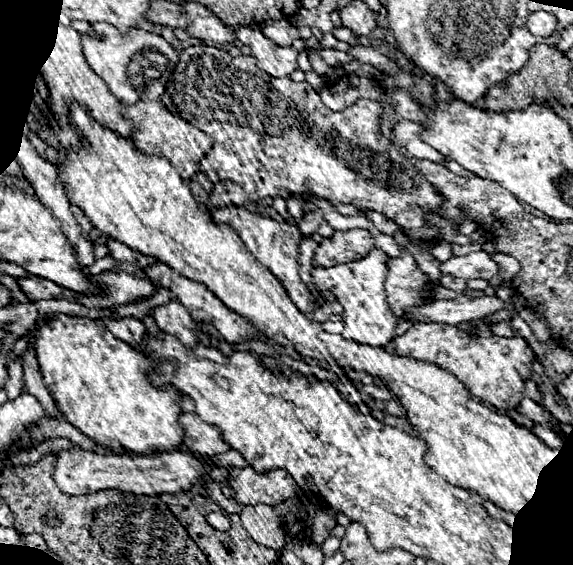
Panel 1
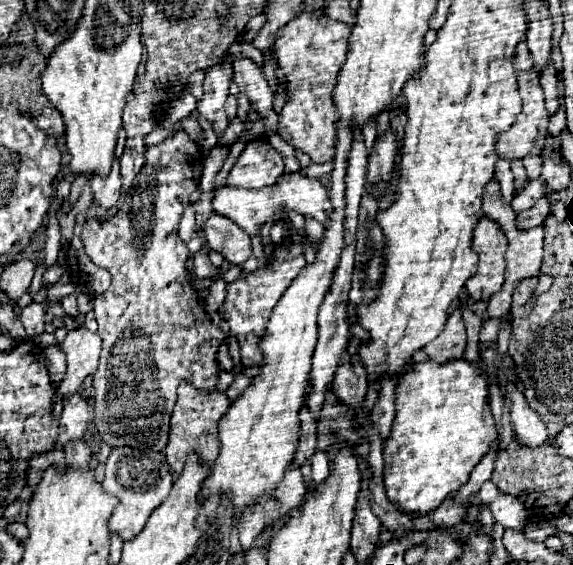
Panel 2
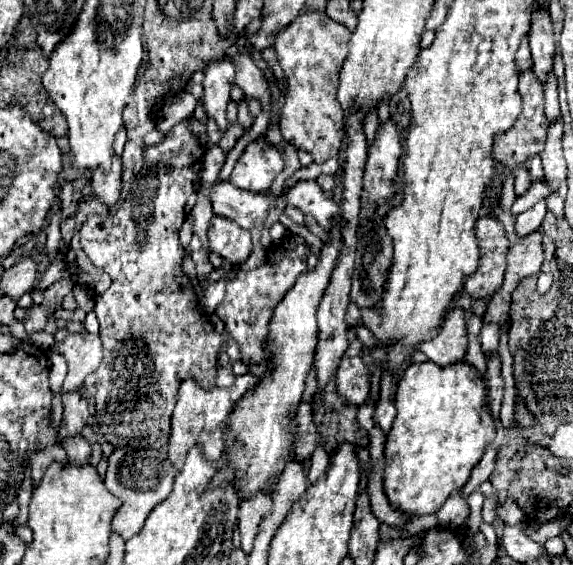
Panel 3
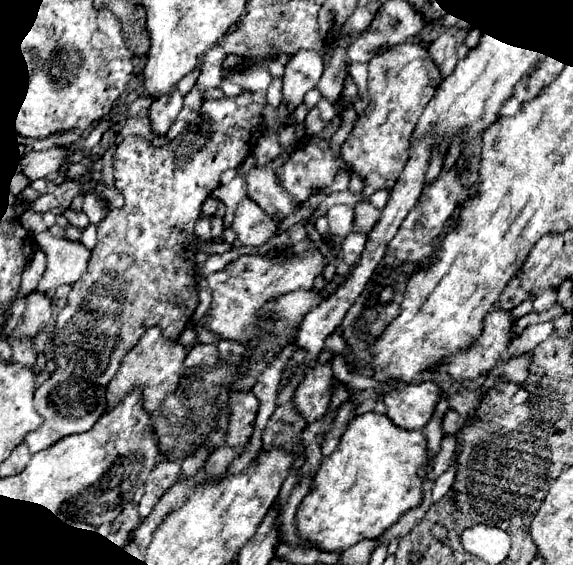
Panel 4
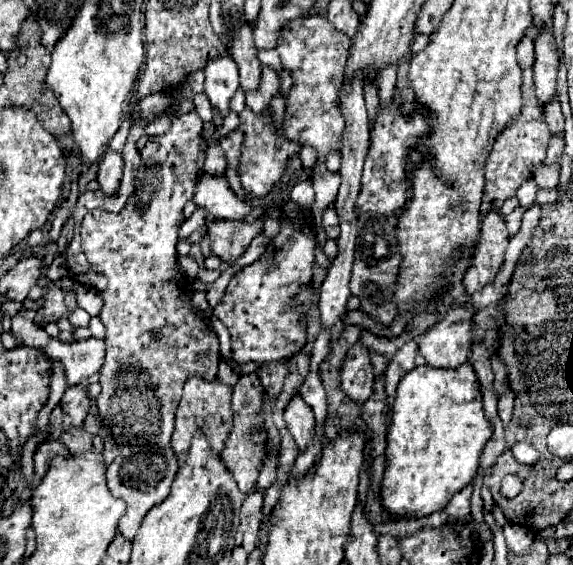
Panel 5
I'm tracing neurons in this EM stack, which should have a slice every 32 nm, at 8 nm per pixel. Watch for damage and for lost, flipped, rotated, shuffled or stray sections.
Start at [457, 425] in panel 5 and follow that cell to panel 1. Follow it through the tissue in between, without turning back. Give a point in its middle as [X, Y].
[97, 381]

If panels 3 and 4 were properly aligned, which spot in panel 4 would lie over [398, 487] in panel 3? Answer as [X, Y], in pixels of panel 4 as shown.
[313, 515]

